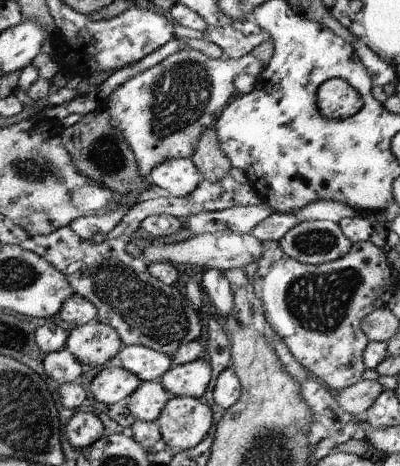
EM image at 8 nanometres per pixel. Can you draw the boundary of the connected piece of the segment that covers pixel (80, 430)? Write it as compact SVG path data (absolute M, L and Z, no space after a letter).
M75 412L69 422L65 423L65 428L69 443L77 449L88 448L103 435L103 423L93 413Z

